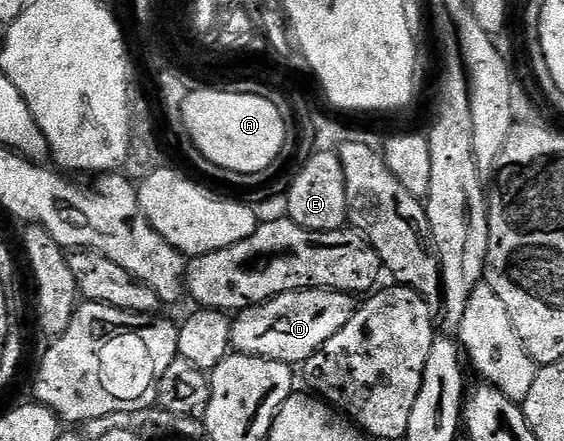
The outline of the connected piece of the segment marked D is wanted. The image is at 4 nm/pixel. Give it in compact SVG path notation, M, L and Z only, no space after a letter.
M297 289L291 293L282 293L263 305L253 305L250 309L241 310L230 326L230 344L237 352L284 361L294 367L297 366L297 361L298 364L305 363L312 354L320 351L320 347L324 347L324 343L328 343L328 339L332 339L336 331L344 328L348 319L352 319L358 306L359 302L351 294L335 289Z

